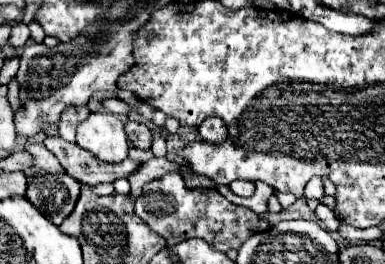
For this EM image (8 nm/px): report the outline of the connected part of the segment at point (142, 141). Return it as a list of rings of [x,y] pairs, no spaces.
[[[128,121],[128,123],[126,123],[126,133],[128,133],[128,141],[130,141],[136,149],[150,149],[150,147],[152,147],[152,133],[148,131],[146,125]]]

